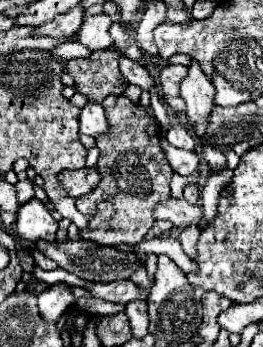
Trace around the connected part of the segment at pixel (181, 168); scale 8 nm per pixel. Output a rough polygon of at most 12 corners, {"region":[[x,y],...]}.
{"region":[[160,142],[176,174],[190,176],[198,170],[196,152],[178,150]]}

